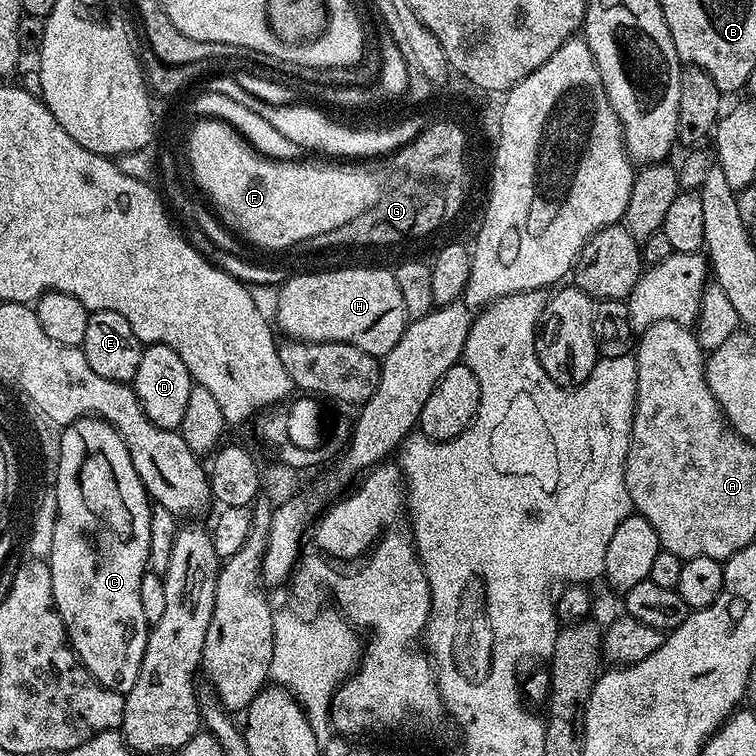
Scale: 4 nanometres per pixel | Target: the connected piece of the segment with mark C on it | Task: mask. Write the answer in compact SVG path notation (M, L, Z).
M61 431L58 436L58 455L54 460L56 480L56 525L54 526L54 546L50 546L50 554L46 563L52 575L52 593L58 614L68 631L68 643L76 652L76 659L83 664L89 674L104 688L121 694L127 694L138 682L138 670L142 670L142 654L146 654L146 642L150 626L146 622L146 614L142 614L142 597L138 590L142 586L144 573L149 571L148 551L150 550L150 530L142 530L142 538L132 542L124 540L122 544L108 544L110 550L96 550L92 542L78 542L82 536L74 536L76 530L70 518L76 514L82 516L82 498L76 486L76 470L80 462L80 434Z

